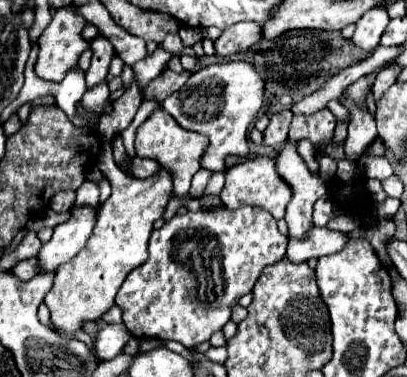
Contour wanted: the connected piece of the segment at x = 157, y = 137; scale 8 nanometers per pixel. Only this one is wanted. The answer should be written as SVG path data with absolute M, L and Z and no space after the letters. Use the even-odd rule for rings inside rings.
M154 111L136 131L136 155L156 159L160 165L164 165L172 175L176 195L188 193L192 175L200 169L200 159L206 149L208 149L208 139L204 135L182 129L166 111Z

